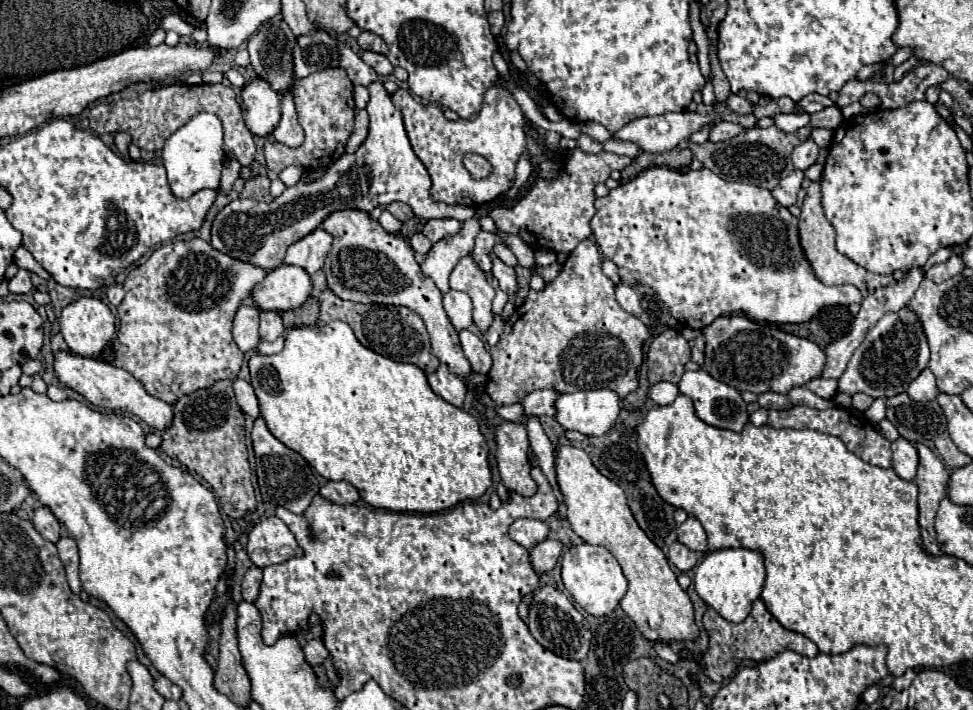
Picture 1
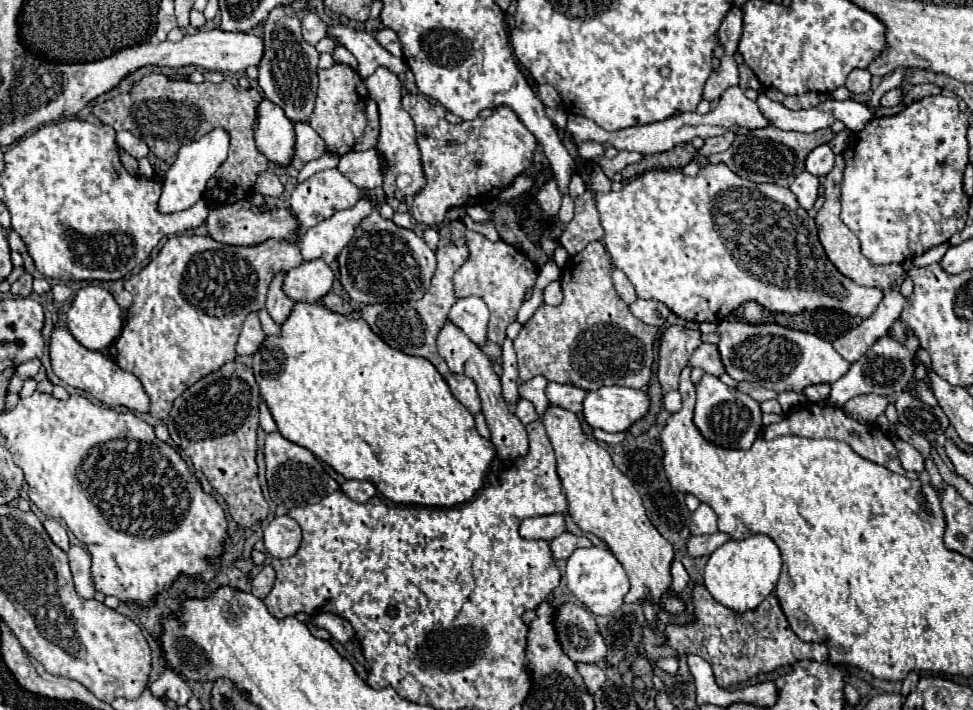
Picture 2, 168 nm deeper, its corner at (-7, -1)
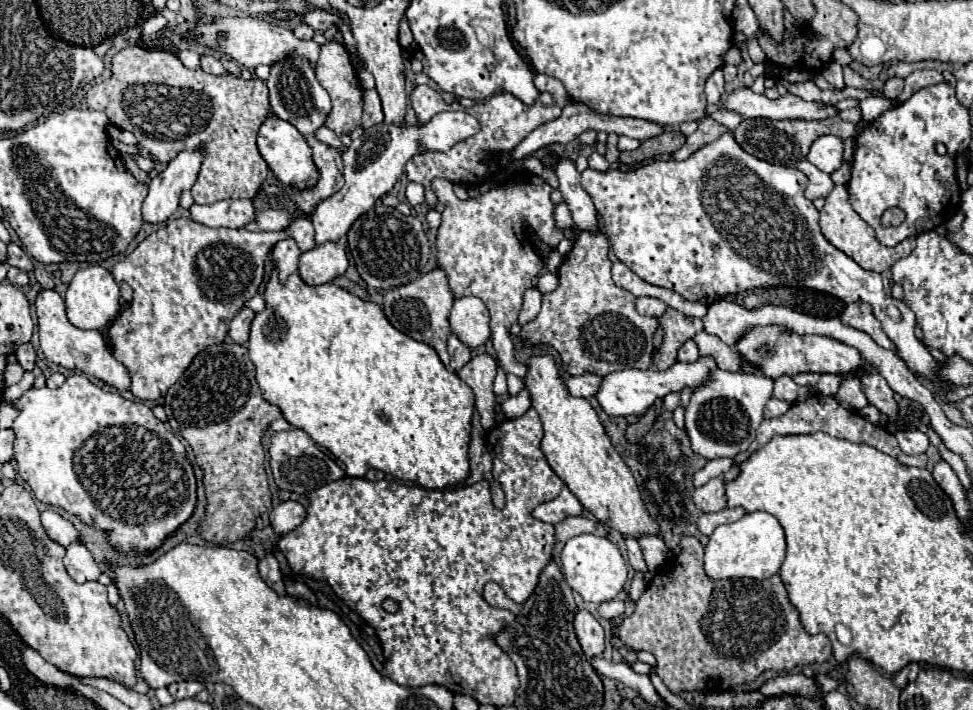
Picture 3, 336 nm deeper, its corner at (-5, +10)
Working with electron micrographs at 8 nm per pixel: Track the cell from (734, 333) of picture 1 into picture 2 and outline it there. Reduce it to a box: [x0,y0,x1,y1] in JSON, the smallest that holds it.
[717,321,851,393]

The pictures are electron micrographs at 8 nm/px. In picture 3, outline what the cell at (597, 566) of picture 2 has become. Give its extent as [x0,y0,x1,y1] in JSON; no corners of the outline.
[561,534,627,604]

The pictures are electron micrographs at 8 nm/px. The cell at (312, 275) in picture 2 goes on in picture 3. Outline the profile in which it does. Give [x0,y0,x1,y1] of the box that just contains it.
[299,242,349,286]

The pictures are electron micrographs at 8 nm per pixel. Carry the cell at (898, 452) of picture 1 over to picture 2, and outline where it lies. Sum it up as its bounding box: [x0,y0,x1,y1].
[893,439,923,473]

